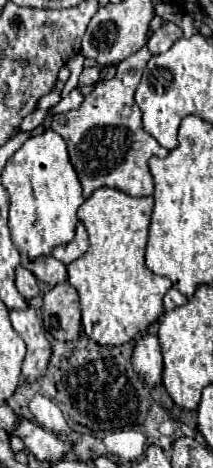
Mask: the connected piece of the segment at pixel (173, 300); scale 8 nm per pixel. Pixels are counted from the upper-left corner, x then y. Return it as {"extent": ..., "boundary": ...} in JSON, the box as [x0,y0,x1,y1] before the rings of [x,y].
{"extent":[163,288,187,312],"boundary":[[[171,288],[167,294],[165,294],[165,298],[163,298],[163,304],[165,304],[165,310],[169,312],[169,310],[173,310],[173,308],[177,308],[177,306],[183,306],[187,302],[187,298],[179,292],[179,290],[175,290],[175,288]]]}

